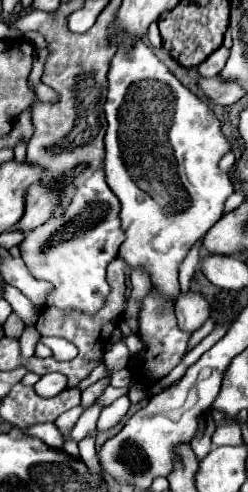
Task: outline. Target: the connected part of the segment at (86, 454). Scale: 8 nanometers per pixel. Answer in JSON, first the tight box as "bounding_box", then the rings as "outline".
{"bounding_box":[78,437,102,475],"outline":[[[86,437],[78,443],[78,448],[80,459],[89,467],[89,470],[96,475],[102,475],[102,468],[97,459],[95,437]]]}

